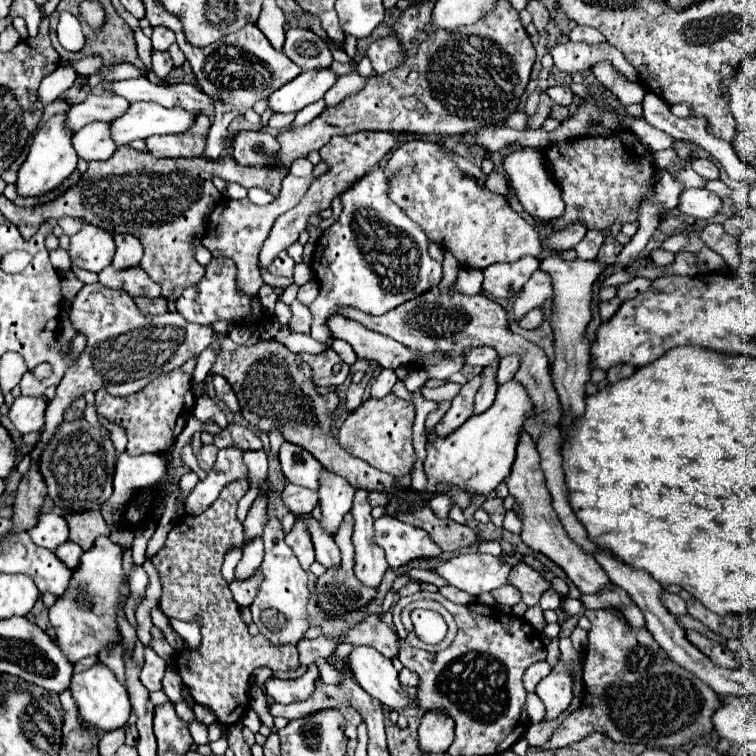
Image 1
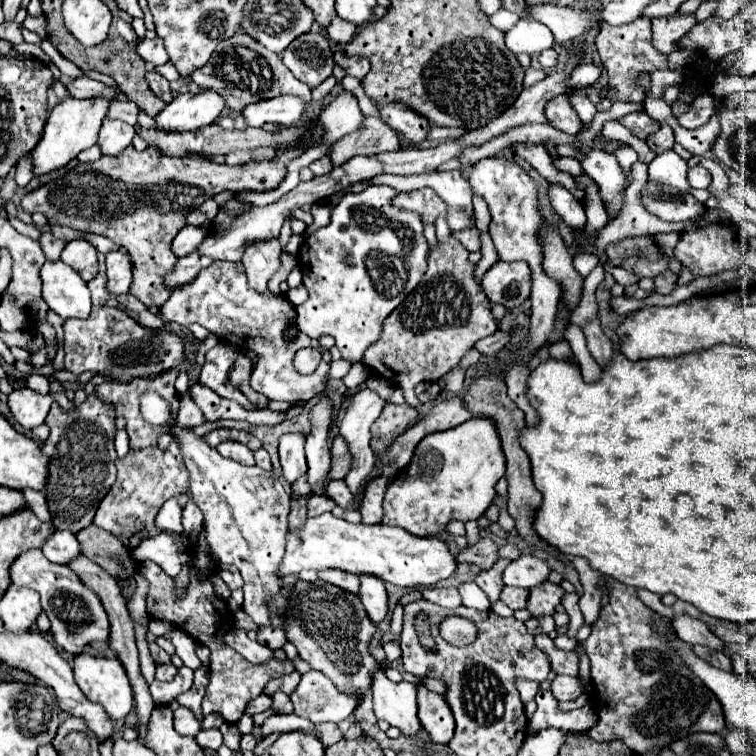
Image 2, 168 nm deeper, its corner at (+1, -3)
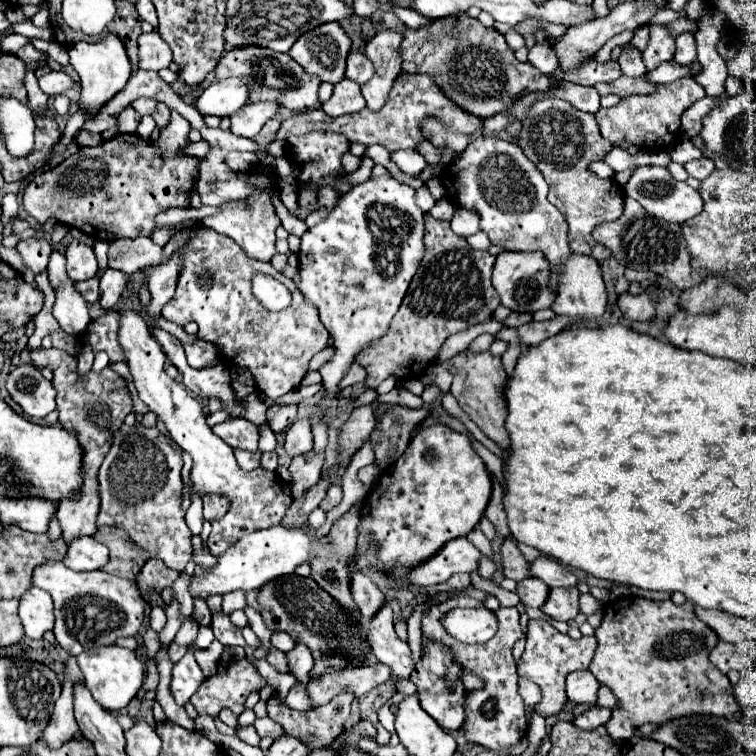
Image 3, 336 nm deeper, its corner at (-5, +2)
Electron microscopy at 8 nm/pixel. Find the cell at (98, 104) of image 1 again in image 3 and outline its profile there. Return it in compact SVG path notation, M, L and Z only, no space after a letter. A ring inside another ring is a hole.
M138 98L138 100L132 102L132 108L134 108L140 116L152 114L152 112L156 110L156 100L152 100L152 98Z

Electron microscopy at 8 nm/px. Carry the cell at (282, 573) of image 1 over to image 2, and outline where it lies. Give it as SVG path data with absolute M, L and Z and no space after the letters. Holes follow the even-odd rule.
M146 391L140 397L140 411L142 417L150 425L160 425L160 427L170 427L170 435L176 443L180 443L184 465L190 475L190 485L188 491L192 493L192 501L198 505L198 509L204 513L204 533L208 541L208 549L218 561L218 565L236 565L238 571L244 577L244 611L254 619L256 625L266 627L270 625L270 609L268 609L268 599L274 597L280 591L280 577L274 573L284 557L284 547L286 547L286 531L288 531L288 513L290 513L290 495L286 493L284 485L274 473L268 473L264 469L254 467L244 467L232 459L222 457L216 449L212 449L204 437L198 437L190 427L180 427L170 403L158 397L154 391Z

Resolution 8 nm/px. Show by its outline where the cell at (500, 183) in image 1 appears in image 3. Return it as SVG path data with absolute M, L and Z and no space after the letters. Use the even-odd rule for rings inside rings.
M480 136L468 144L462 156L450 162L442 176L448 196L480 214L480 230L502 250L540 250L550 262L550 282L554 294L560 290L562 266L572 254L568 242L568 224L560 210L548 202L548 184L536 164L526 158L516 142L498 136Z

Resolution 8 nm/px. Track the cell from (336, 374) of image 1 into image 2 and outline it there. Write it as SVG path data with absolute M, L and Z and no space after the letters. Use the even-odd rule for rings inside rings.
M214 261L210 267L202 269L198 273L198 277L190 283L186 283L184 287L176 289L170 299L160 307L160 315L164 321L172 321L172 323L178 323L182 327L188 327L190 323L198 323L202 325L204 329L208 329L212 335L216 335L220 341L226 341L234 347L238 347L240 351L252 351L256 355L256 365L252 369L252 389L266 395L268 399L274 399L274 401L310 401L314 395L322 393L324 387L326 387L326 375L328 375L328 369L330 369L330 353L328 349L322 349L318 345L318 341L310 339L308 335L304 335L302 331L298 331L292 339L286 337L286 331L290 327L296 327L296 311L294 307L290 305L290 301L284 297L284 293L258 293L254 291L248 281L246 281L246 273L242 269L242 263L240 261ZM302 347L314 347L322 353L322 361L318 365L318 369L312 373L312 375L300 375L294 367L294 355L298 349Z

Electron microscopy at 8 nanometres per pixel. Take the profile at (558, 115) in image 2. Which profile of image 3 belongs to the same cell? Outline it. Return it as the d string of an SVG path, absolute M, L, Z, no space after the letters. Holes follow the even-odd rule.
M544 98L530 108L522 124L524 128L520 132L518 144L522 146L524 154L532 158L536 168L544 174L544 180L550 186L548 200L562 212L570 226L568 236L574 254L592 256L598 262L612 258L612 252L608 252L604 244L592 238L592 230L602 222L616 220L622 216L624 192L616 184L616 180L600 180L598 176L588 172L590 162L604 158L604 154L612 150L612 144L608 144L600 136L596 116L576 110L564 100Z

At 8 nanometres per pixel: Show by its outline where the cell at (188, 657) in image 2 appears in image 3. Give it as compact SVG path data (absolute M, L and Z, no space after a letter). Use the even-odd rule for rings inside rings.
M214 639L208 650L194 654L196 656L196 662L200 664L200 668L202 668L202 672L204 672L206 678L210 678L210 676L214 676L218 672L218 662L224 649L225 646Z

